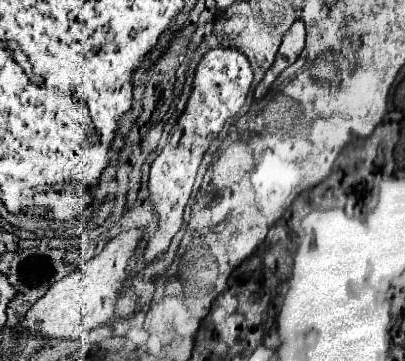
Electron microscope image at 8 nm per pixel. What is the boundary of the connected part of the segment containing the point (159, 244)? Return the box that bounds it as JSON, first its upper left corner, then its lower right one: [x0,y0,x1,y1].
[137,48,253,270]

